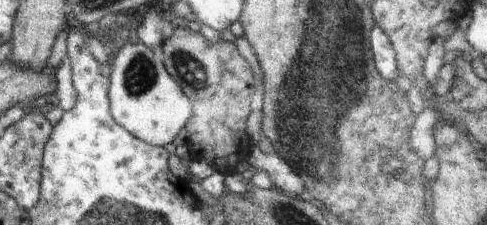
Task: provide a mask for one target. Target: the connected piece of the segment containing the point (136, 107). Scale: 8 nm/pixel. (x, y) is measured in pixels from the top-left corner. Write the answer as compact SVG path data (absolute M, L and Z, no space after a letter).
M141 41L132 42L115 53L108 85L112 118L132 136L152 146L165 147L176 138L192 116L190 100L182 94L178 82L168 76L161 46L148 48Z

